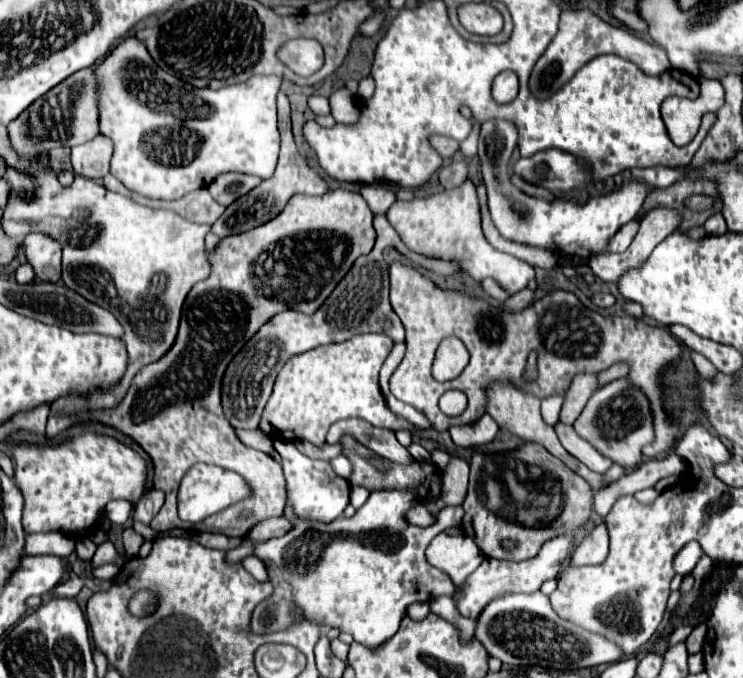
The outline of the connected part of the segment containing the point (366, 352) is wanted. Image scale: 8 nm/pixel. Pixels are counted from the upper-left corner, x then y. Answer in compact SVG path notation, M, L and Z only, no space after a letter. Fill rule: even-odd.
M359 334L341 344L319 346L289 359L277 374L273 394L262 415L262 420L271 424L271 436L307 440L321 448L327 428L345 416L361 416L379 428L413 430L413 424L389 414L379 388L379 368L391 348L393 340L385 334Z

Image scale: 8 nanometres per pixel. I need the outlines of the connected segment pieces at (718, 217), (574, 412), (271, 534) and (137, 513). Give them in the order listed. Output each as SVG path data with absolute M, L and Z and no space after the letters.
M717 212L713 218L709 218L705 224L703 224L705 232L707 234L725 234L727 232L727 226L725 226L725 218L721 212Z
M579 376L571 382L571 388L565 394L565 402L559 414L561 424L573 424L573 420L583 410L589 396L597 390L597 376Z
M277 516L277 518L267 518L263 522L257 522L247 538L253 540L253 542L263 542L263 540L269 540L269 538L277 538L277 536L283 536L287 534L291 528L291 520L287 520L285 516Z
M149 490L135 506L133 510L133 520L137 522L143 522L143 524L151 524L153 516L159 512L159 508L163 506L163 498L165 494L161 490Z

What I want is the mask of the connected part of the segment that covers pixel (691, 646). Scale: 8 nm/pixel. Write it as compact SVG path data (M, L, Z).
M699 622L697 624L697 630L689 634L689 638L687 638L687 650L689 650L689 654L697 654L697 652L703 650L705 630L707 630L707 624L705 622Z

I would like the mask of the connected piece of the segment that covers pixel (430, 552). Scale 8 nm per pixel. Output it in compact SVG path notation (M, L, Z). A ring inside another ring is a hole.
M441 532L427 546L427 560L445 570L457 586L481 564L481 560L475 560L475 554L479 554L479 548L467 534Z

